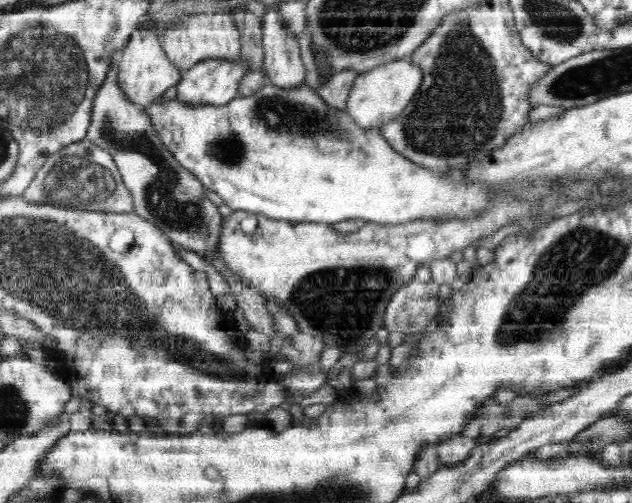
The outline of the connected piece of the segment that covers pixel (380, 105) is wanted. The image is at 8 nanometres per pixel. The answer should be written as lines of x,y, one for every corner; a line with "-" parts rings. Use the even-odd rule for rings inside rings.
410,57
384,63
381,66
358,74
348,91
347,113
359,127
379,128
399,117
422,83
422,71
412,63

